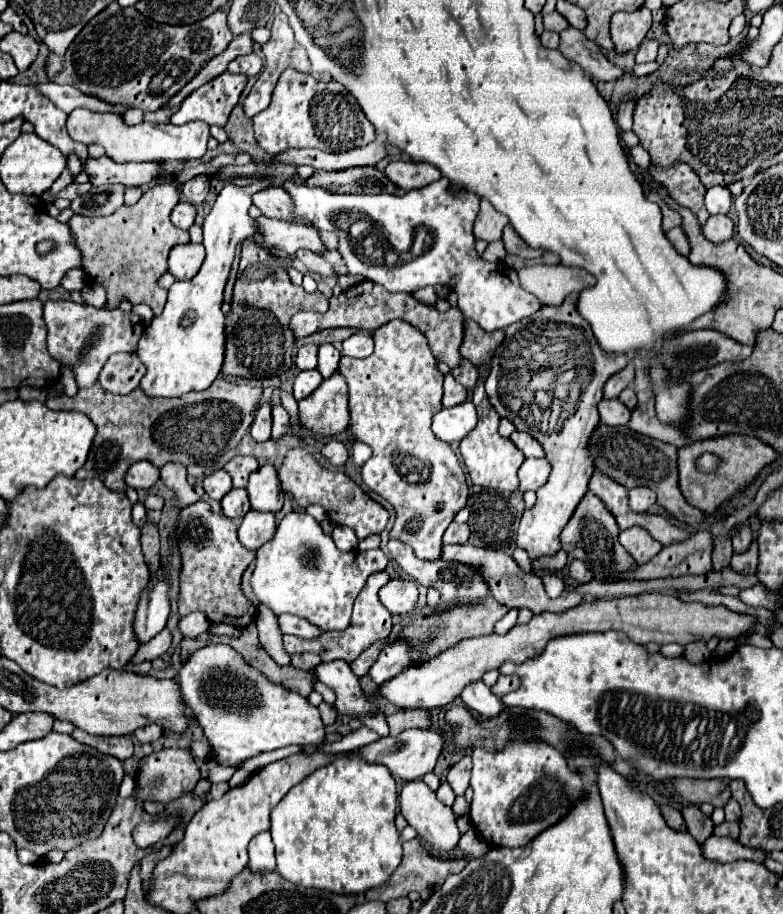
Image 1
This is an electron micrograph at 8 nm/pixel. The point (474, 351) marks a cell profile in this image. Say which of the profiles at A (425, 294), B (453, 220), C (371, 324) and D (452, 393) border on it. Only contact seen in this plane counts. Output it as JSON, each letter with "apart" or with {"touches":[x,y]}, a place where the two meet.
{"A":"apart","B":{"touches":[481,326]},"C":{"touches":[462,339]},"D":"apart"}

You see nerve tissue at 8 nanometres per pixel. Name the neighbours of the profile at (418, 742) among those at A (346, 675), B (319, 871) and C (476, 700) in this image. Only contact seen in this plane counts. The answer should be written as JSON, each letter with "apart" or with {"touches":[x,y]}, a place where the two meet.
{"A":"apart","B":{"touches":[376,763]},"C":"apart"}

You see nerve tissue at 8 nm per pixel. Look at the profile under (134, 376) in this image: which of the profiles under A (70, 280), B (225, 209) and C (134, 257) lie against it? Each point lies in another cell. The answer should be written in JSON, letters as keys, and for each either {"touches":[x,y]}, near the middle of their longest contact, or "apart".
{"A":"apart","B":{"touches":[143,365]},"C":"apart"}

